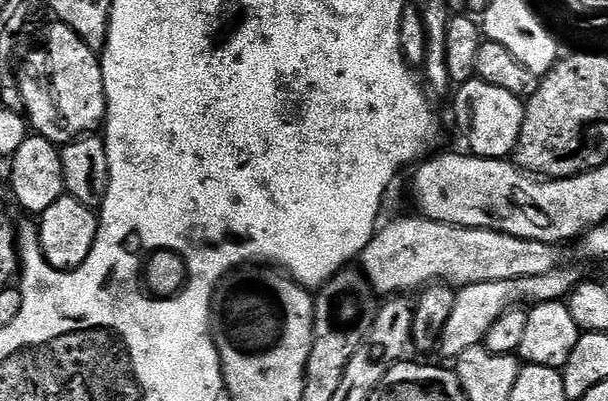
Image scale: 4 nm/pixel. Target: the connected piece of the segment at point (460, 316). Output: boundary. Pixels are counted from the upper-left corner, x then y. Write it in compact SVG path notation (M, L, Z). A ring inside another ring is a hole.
M564 266L553 269L549 274L537 274L535 278L502 280L501 282L481 282L480 284L470 284L469 286L458 289L455 293L452 313L449 314L449 320L445 323L445 328L438 340L438 351L443 351L445 355L451 356L450 358L457 358L461 354L465 354L465 350L480 347L486 341L493 322L497 322L497 318L501 314L508 312L511 308L544 304L550 300L563 300L577 283L577 277L569 269L570 267Z

